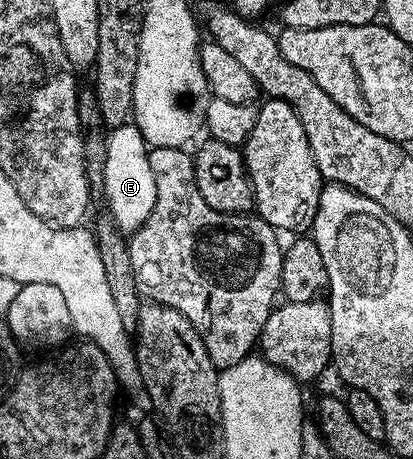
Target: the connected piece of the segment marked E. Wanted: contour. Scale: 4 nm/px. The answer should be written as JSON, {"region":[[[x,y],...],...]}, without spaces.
{"region":[[[132,122],[120,124],[108,133],[104,203],[109,204],[108,215],[113,217],[114,224],[125,234],[136,232],[147,214],[151,214],[151,206],[155,206],[155,174],[151,174],[149,148],[143,134]]]}

